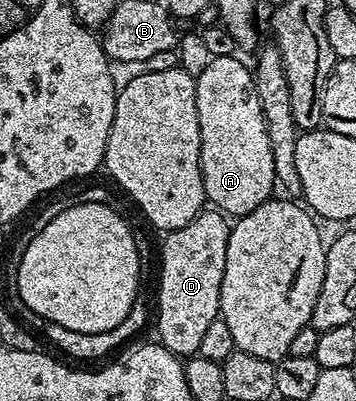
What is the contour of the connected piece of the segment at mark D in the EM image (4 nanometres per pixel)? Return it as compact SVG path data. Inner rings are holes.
M203 210L188 226L180 226L175 232L165 233L162 244L162 277L158 280L158 336L157 343L163 344L174 356L189 358L197 353L208 326L219 319L220 286L224 278L224 262L228 250L231 221L218 210Z

